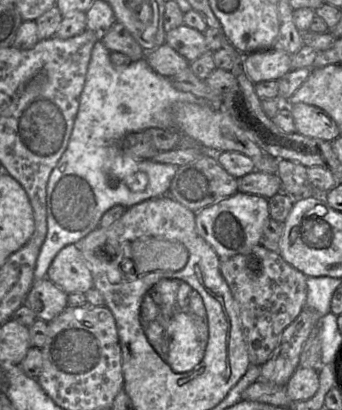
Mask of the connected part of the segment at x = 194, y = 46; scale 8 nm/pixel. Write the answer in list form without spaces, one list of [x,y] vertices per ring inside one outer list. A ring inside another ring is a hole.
[[[182,24],[165,34],[166,43],[189,63],[209,51],[203,32]]]

